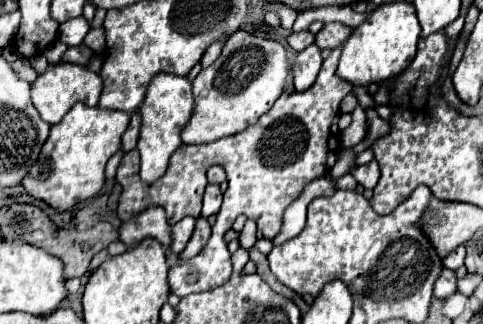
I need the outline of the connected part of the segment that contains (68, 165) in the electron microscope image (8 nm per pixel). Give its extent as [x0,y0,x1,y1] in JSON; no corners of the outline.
[21,104,129,212]

